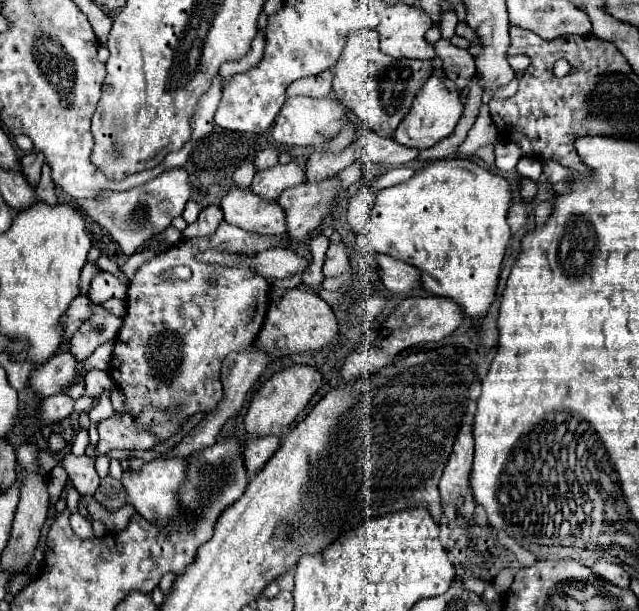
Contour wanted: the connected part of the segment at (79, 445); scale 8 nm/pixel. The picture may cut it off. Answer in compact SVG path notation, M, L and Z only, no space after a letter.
M80 430L78 436L76 436L76 440L74 440L74 444L72 444L72 448L70 448L70 452L72 452L74 456L82 456L88 444L90 444L90 440L88 440L88 432Z

